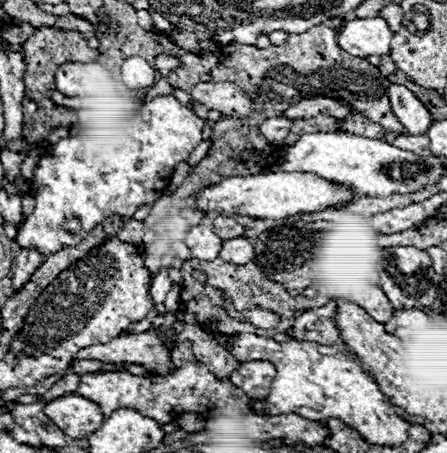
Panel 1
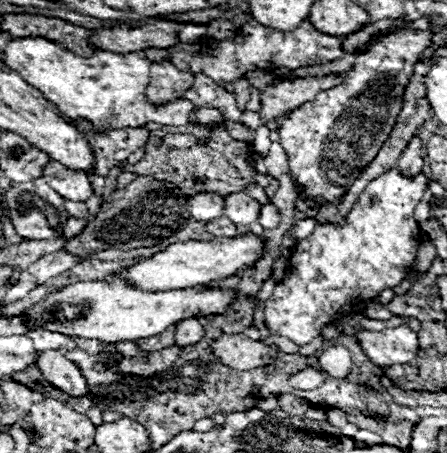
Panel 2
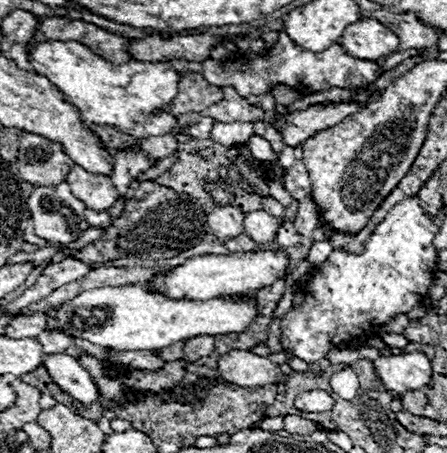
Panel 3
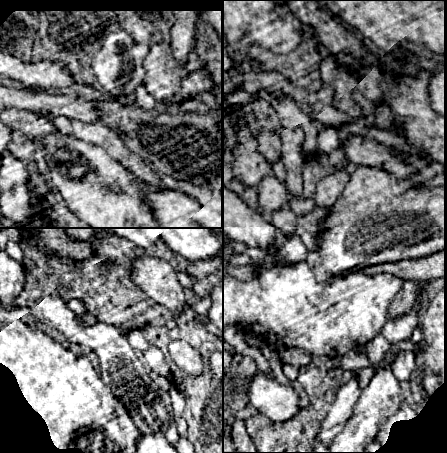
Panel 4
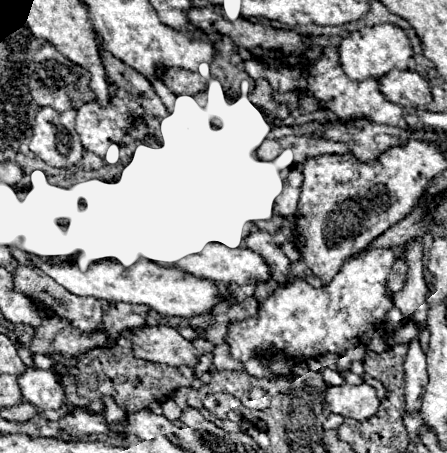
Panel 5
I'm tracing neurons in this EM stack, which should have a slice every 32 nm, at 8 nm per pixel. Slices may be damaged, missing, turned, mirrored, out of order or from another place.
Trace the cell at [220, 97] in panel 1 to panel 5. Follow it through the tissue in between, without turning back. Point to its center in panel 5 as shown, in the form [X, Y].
[160, 344]

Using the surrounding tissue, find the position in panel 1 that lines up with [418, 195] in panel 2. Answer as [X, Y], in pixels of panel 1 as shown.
[26, 224]

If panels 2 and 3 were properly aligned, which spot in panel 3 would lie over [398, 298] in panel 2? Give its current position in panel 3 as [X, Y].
[411, 326]

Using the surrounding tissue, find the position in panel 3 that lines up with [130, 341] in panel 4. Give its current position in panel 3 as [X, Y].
[265, 430]

